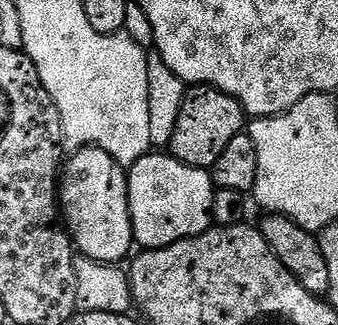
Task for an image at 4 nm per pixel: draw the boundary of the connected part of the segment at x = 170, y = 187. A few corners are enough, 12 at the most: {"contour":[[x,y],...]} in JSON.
{"contour":[[151,151],[128,166],[133,240],[209,232],[210,170]]}

